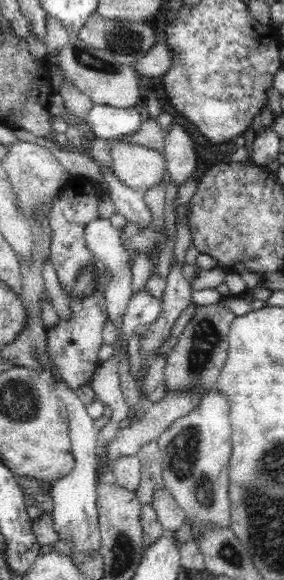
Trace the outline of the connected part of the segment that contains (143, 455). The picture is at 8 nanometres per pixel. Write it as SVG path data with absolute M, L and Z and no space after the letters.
M149 441L138 450L137 456L141 461L141 479L135 494L142 504L151 506L154 490L165 487L162 454L157 442Z

